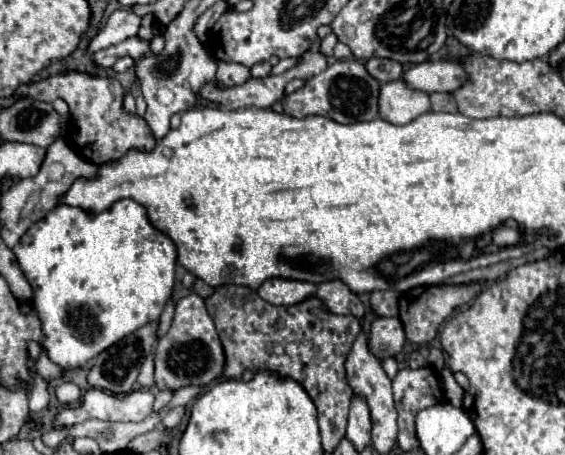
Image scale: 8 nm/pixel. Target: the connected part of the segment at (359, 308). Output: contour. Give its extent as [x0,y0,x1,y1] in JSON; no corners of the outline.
[316,281,364,319]

